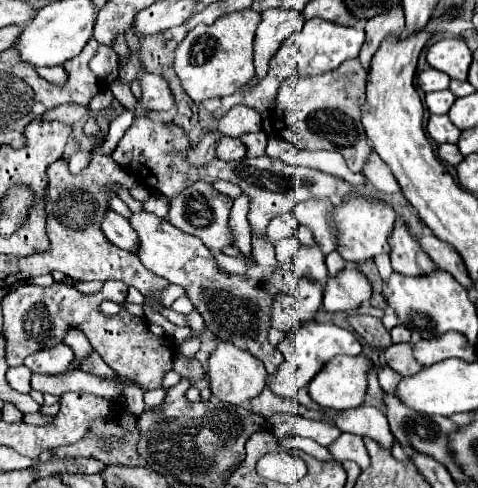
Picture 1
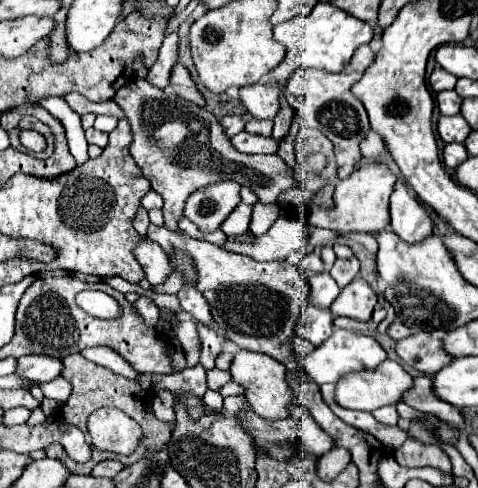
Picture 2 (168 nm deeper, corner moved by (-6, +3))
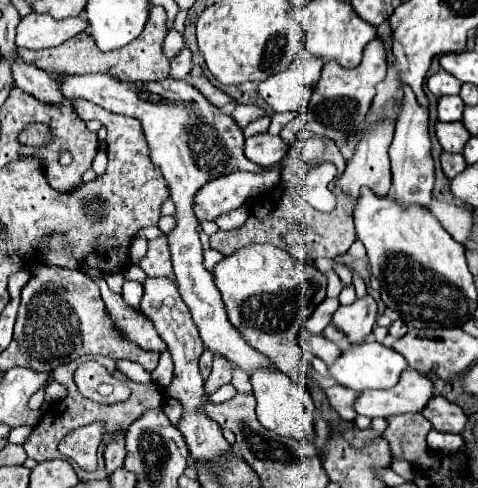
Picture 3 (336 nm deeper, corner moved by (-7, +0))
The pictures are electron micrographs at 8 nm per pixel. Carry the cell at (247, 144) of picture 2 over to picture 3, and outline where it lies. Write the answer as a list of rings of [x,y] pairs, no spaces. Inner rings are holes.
[[[257,133],[245,139],[245,157],[261,167],[277,165],[289,151],[289,145],[271,133]]]

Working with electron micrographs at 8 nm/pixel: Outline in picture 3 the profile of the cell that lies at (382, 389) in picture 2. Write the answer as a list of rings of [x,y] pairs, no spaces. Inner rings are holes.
[[[407,369],[393,389],[363,391],[355,401],[355,411],[365,417],[393,417],[403,413],[421,413],[435,395],[433,381],[419,371]]]

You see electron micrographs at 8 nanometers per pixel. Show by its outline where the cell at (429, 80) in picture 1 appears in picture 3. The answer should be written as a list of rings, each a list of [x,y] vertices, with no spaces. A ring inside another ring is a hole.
[[[441,69],[439,73],[435,73],[435,75],[431,75],[431,77],[427,79],[427,87],[429,87],[429,91],[431,91],[435,97],[457,95],[459,89],[461,89],[461,81]]]

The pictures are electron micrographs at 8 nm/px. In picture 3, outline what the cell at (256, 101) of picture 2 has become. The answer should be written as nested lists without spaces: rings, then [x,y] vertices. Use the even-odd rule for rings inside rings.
[[[303,51],[285,71],[259,83],[259,95],[273,107],[275,113],[299,111],[309,103],[321,69],[323,59]]]

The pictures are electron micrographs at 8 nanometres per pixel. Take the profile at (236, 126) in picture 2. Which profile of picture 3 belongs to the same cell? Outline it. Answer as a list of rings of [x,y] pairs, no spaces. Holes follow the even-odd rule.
[[[239,103],[231,115],[237,121],[237,125],[243,127],[243,125],[249,125],[253,119],[263,117],[265,111],[261,107],[257,107],[257,105],[243,105],[243,103]]]

